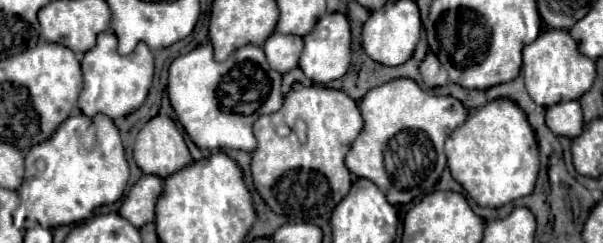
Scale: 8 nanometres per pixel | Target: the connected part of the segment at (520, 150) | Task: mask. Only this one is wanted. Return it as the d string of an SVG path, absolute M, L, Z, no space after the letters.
M496 99L488 105L484 105L482 109L470 111L466 123L448 135L444 151L446 151L448 169L454 177L454 181L458 181L462 185L462 189L470 195L470 199L478 207L502 207L502 205L506 205L514 199L526 197L534 191L534 183L538 177L538 143L536 143L534 131L528 125L528 119L524 117L522 109L508 99Z

